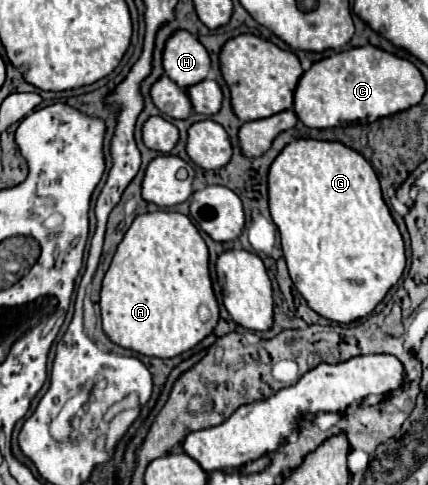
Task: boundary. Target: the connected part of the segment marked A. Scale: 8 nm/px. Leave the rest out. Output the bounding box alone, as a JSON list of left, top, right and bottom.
[100,210,220,358]

